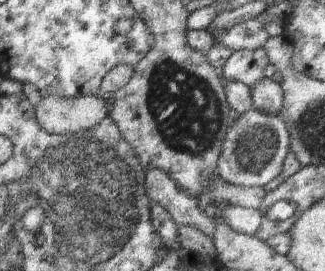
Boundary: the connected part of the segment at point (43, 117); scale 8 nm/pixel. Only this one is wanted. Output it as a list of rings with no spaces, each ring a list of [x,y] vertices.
[[[46,96],[34,106],[36,122],[50,134],[76,134],[109,116],[109,103],[99,96]]]

